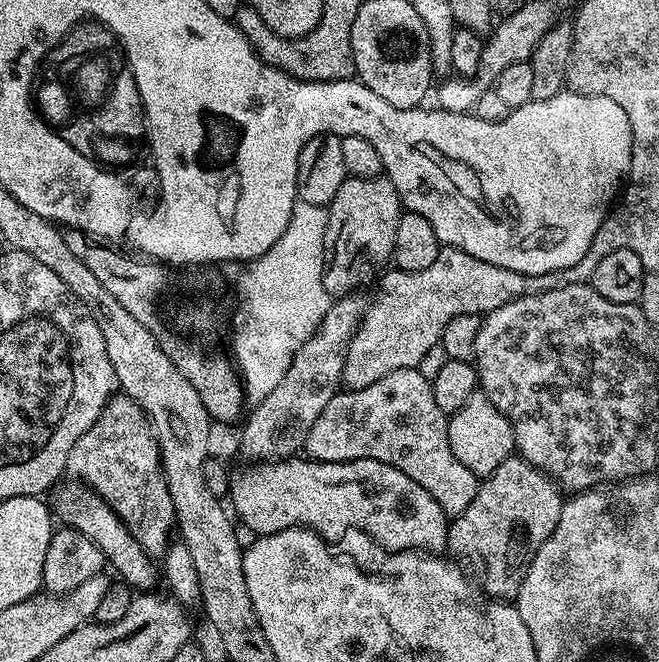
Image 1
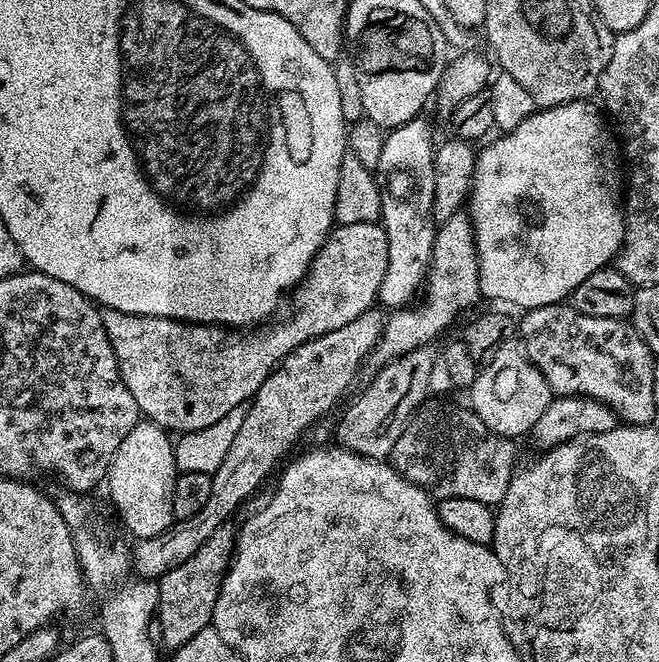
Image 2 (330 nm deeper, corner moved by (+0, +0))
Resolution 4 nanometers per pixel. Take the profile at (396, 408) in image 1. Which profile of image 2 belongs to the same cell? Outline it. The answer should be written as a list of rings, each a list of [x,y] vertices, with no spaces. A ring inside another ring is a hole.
[[[425,402],[404,427],[391,459],[401,476],[433,498],[474,498],[474,502],[499,506],[518,468],[512,444],[509,437],[490,431],[471,407]]]

